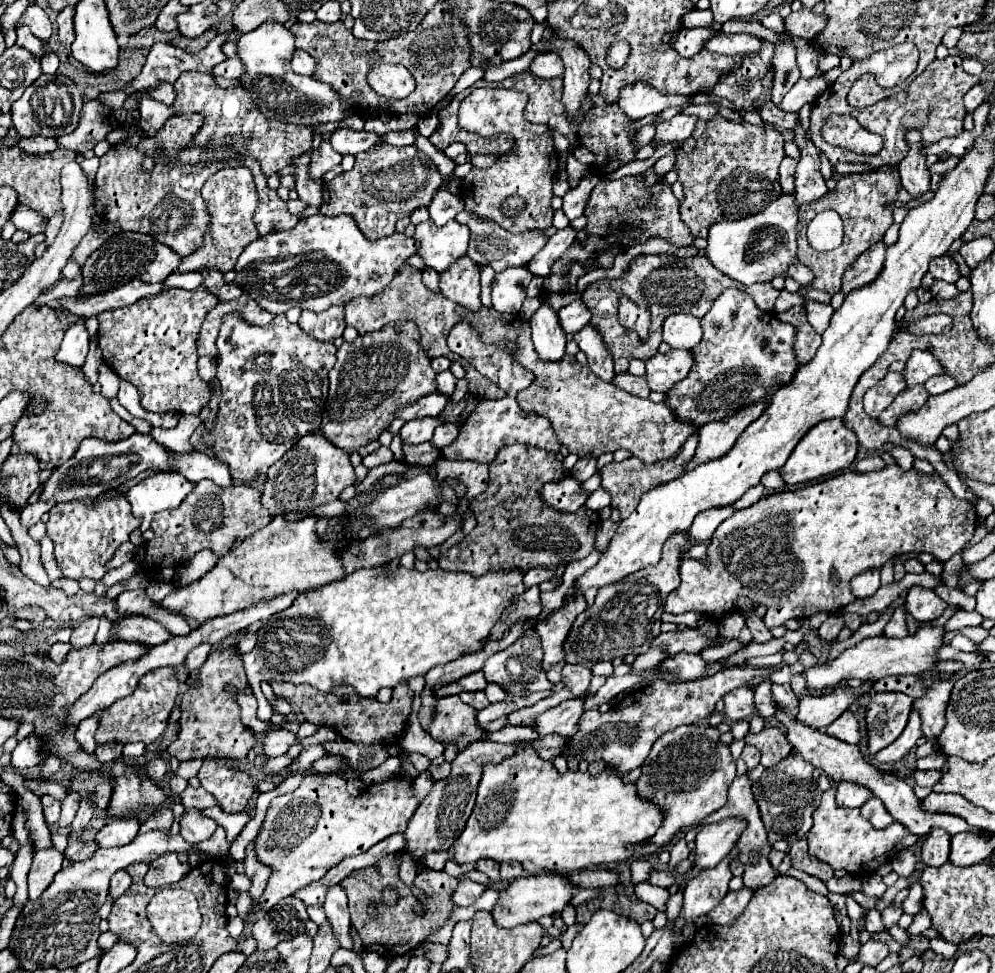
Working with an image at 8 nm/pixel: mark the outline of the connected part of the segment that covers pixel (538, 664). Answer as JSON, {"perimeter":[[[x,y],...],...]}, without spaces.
{"perimeter":[[[527,630],[521,638],[517,638],[517,642],[513,642],[509,648],[493,654],[485,666],[483,666],[483,674],[487,678],[487,682],[499,684],[503,690],[507,690],[509,694],[517,694],[523,696],[523,692],[539,692],[539,690],[551,690],[553,684],[547,680],[547,674],[543,670],[543,650],[541,650],[541,638],[535,630]]]}

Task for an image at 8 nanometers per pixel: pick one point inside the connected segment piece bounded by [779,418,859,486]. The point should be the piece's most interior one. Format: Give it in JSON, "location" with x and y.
{"location":[830,446]}

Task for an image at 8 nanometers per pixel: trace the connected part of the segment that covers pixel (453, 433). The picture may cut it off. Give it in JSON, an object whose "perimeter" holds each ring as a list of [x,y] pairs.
{"perimeter":[[[443,424],[435,430],[435,436],[433,436],[433,442],[439,446],[439,448],[445,448],[449,444],[453,444],[459,436],[459,430],[461,430],[461,424]]]}

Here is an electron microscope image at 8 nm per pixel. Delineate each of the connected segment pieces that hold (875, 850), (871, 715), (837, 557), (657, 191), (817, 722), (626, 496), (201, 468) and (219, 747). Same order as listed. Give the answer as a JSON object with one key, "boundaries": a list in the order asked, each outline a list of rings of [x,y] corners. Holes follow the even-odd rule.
{"boundaries":[[[[835,784],[823,792],[821,806],[813,814],[813,828],[809,830],[807,842],[809,842],[809,854],[821,858],[833,868],[845,868],[849,874],[855,876],[869,876],[873,870],[885,862],[889,862],[897,852],[913,848],[921,836],[911,834],[903,824],[893,822],[883,830],[875,830],[869,820],[861,816],[859,808],[845,808],[835,802]],[[855,822],[855,824],[851,824]]],[[[879,692],[871,696],[867,704],[867,734],[869,750],[873,754],[901,736],[907,726],[911,708],[913,698],[901,692]]],[[[897,464],[867,474],[849,470],[813,486],[797,488],[793,492],[775,492],[767,498],[763,496],[757,504],[739,510],[721,522],[707,546],[709,566],[691,558],[681,560],[681,584],[667,596],[665,612],[701,612],[721,620],[733,612],[739,596],[747,596],[755,604],[767,606],[763,618],[767,628],[781,626],[791,618],[803,620],[817,612],[833,614],[855,600],[849,588],[853,576],[871,568],[881,568],[887,560],[905,552],[931,552],[937,560],[947,562],[973,538],[975,522],[975,506],[967,500],[955,498],[939,474],[927,476],[915,468],[905,472]],[[833,574],[839,578],[839,584],[831,584]]],[[[653,168],[645,170],[643,174],[625,176],[621,180],[613,182],[599,182],[593,192],[589,194],[587,206],[585,206],[585,218],[587,226],[583,228],[585,236],[579,236],[573,242],[573,252],[565,252],[553,266],[551,274],[543,282],[545,294],[569,294],[569,282],[565,276],[569,274],[569,264],[577,262],[581,266],[593,264],[601,254],[625,248],[631,244],[643,244],[651,238],[663,238],[675,248],[693,246],[695,236],[689,232],[689,228],[679,218],[679,200],[671,192],[671,186],[665,182],[665,176],[659,176]]],[[[865,680],[859,688],[837,688],[829,694],[819,696],[801,696],[799,698],[799,712],[797,718],[813,728],[827,728],[833,720],[837,720],[849,706],[863,694],[873,690],[873,680]]],[[[693,434],[689,436],[689,440],[681,446],[681,450],[677,452],[677,456],[669,458],[669,460],[661,460],[661,462],[653,462],[653,464],[645,464],[641,462],[639,458],[627,458],[623,462],[611,462],[607,464],[605,468],[601,468],[601,486],[613,496],[613,504],[619,512],[621,512],[621,520],[627,518],[639,504],[639,498],[641,494],[645,494],[647,490],[651,490],[653,486],[657,484],[663,484],[663,482],[669,482],[669,480],[675,480],[677,476],[681,476],[681,472],[685,470],[685,466],[693,460],[695,456],[695,448],[697,448],[697,442],[699,442],[699,436]]],[[[171,452],[171,462],[179,474],[183,474],[189,482],[199,482],[199,480],[213,480],[217,486],[231,486],[233,478],[229,474],[229,466],[221,462],[219,458],[207,456],[203,452],[193,452],[193,454],[177,454]]],[[[217,650],[199,672],[201,688],[189,688],[181,700],[181,718],[179,718],[179,738],[167,748],[167,752],[179,760],[191,758],[227,758],[227,760],[243,760],[251,748],[255,748],[255,734],[241,724],[237,702],[233,696],[225,694],[225,684],[233,684],[237,688],[247,686],[245,670],[241,666],[241,658],[235,650]]]]}

